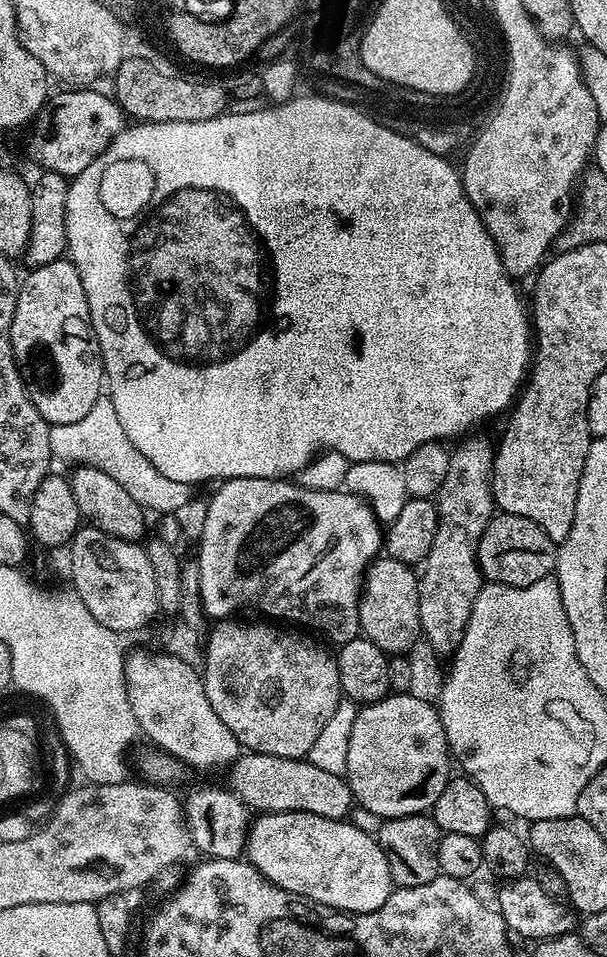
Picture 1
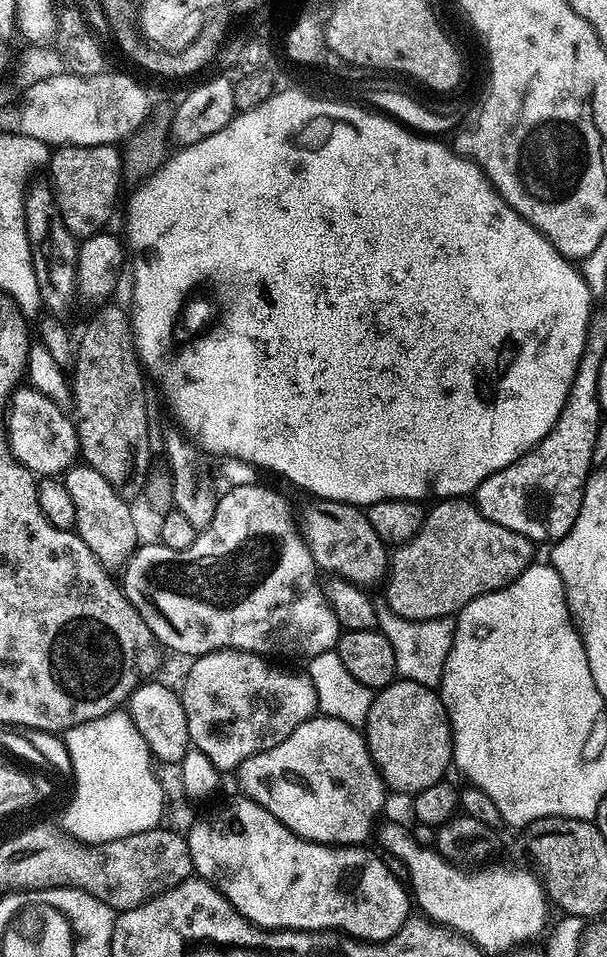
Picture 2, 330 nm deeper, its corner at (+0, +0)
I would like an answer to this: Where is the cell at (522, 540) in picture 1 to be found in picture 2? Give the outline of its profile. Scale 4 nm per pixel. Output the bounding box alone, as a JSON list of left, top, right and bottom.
[383,498,533,620]

